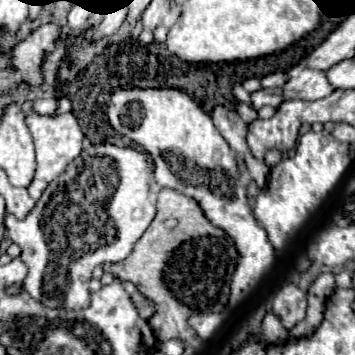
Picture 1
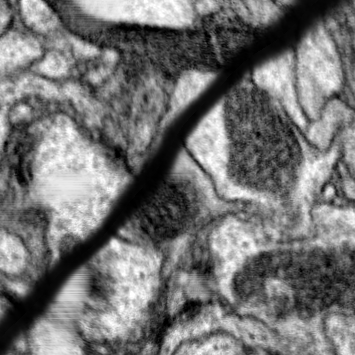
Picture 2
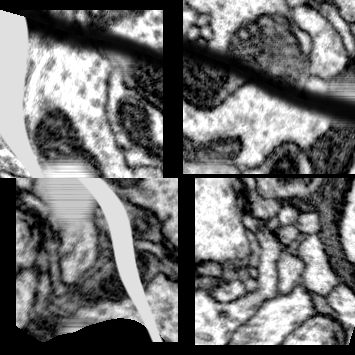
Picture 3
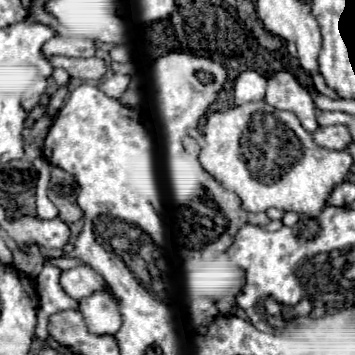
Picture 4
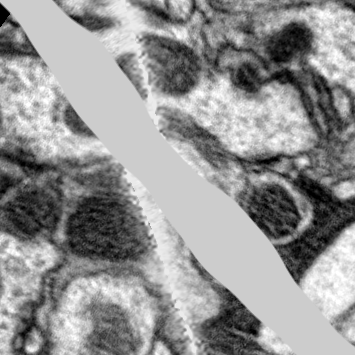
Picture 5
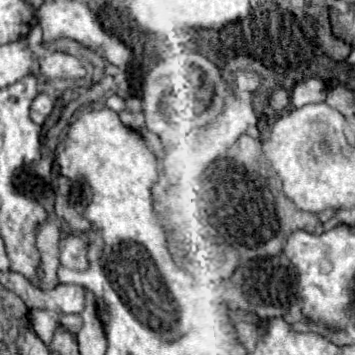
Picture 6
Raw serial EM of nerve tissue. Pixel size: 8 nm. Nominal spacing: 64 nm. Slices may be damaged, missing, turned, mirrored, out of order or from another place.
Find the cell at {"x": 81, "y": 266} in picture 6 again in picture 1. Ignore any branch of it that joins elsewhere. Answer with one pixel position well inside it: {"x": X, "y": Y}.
{"x": 331, "y": 245}

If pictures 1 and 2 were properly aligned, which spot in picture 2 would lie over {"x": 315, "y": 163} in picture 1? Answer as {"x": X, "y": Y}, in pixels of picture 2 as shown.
{"x": 62, "y": 144}

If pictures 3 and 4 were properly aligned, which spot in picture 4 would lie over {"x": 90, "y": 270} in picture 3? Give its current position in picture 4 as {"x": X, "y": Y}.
{"x": 13, "y": 207}

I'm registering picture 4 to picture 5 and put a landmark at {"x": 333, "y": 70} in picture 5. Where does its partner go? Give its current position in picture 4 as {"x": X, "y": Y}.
{"x": 10, "y": 124}

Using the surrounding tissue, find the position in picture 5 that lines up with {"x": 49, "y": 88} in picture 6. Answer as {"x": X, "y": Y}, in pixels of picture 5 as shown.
{"x": 351, "y": 119}

